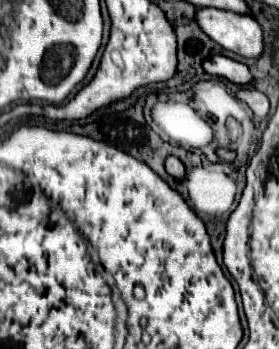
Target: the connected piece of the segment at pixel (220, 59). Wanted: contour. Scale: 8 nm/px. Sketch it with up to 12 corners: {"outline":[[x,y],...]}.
{"outline":[[210,56],[202,68],[234,84],[248,84],[246,64],[226,56]]}

